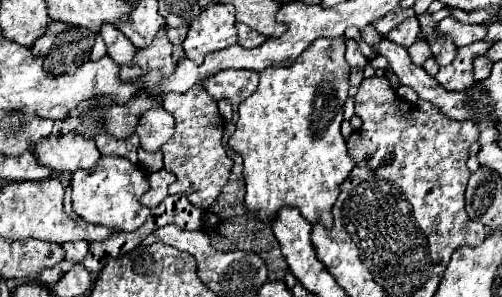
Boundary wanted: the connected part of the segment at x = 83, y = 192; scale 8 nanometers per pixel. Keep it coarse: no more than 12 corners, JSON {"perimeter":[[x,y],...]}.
{"perimeter":[[121,156],[73,172],[73,210],[119,232],[147,218],[147,174]]}

